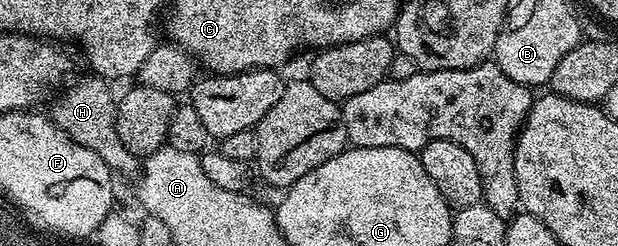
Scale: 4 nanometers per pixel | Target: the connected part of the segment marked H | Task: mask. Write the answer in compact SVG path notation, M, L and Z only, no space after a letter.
M88 74L85 80L77 84L69 83L59 93L56 101L53 99L50 119L74 142L94 150L102 162L112 169L113 173L135 177L141 171L141 157L130 154L126 146L122 146L122 138L118 138L118 126L116 125L117 93L112 93L109 81L100 79L95 74Z

